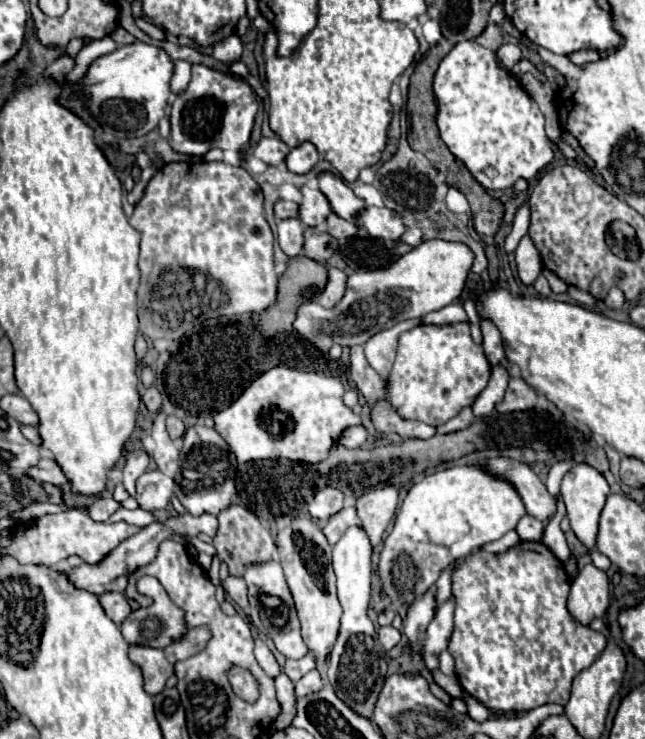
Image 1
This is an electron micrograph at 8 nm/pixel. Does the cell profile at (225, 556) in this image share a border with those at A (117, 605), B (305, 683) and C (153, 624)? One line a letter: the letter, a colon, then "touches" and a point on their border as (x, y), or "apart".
A: apart
B: apart
C: apart

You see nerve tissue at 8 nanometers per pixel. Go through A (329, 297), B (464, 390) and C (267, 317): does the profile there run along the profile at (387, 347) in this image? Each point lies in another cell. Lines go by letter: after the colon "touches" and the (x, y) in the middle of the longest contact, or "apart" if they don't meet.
A: apart
B: touches (394, 358)
C: apart

